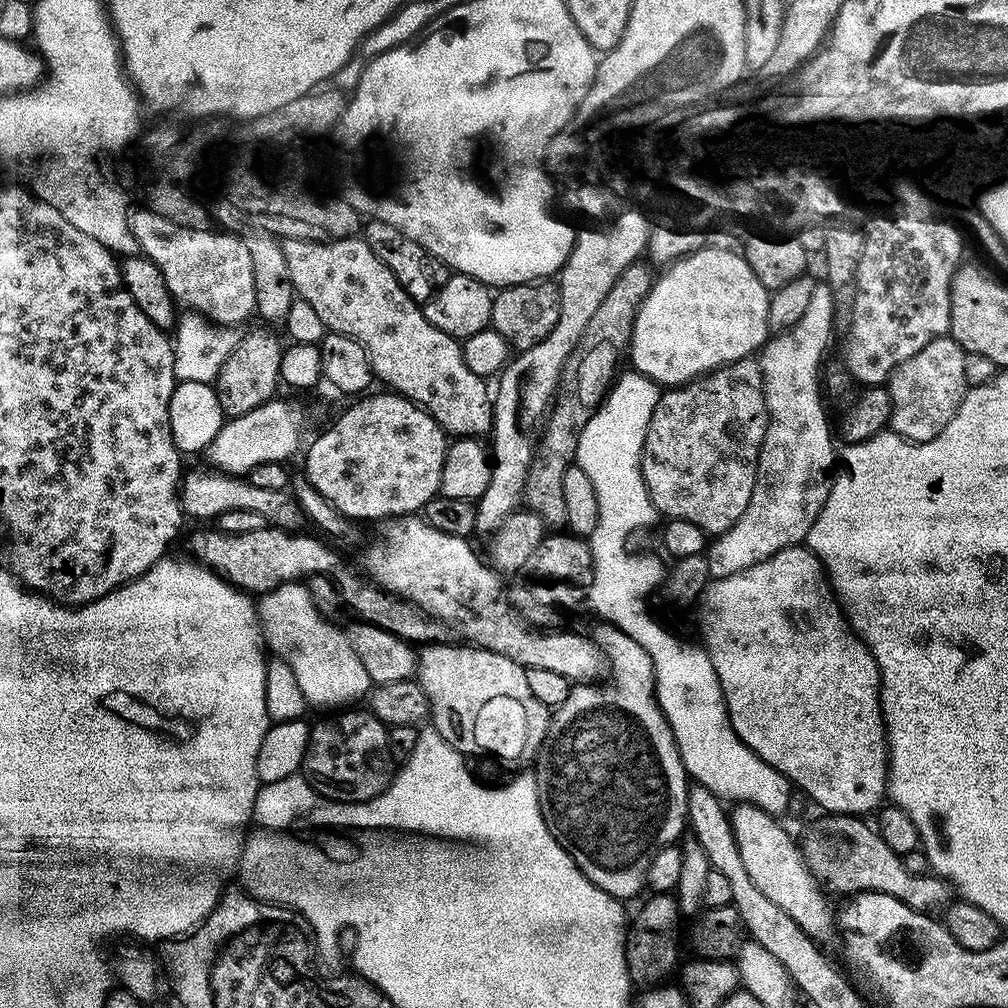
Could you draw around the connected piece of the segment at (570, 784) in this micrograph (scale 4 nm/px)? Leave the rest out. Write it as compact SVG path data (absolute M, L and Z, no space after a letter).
M612 632L608 636L608 641L603 641L602 647L606 653L607 663L610 665L612 681L609 684L580 682L572 687L566 702L562 702L560 707L551 713L548 733L534 761L540 813L550 830L550 834L572 855L572 861L576 863L578 870L582 870L582 874L586 874L586 878L590 878L590 882L594 882L594 886L606 890L606 894L610 894L621 902L628 902L631 896L638 895L642 890L645 891L648 879L647 868L652 861L652 853L657 852L660 848L675 845L681 839L680 834L685 833L690 783L690 777L684 771L684 763L680 757L672 728L669 726L668 719L664 716L659 702L656 701L656 671L652 665L652 655L648 653L648 649L635 635L632 636L627 636L624 632Z

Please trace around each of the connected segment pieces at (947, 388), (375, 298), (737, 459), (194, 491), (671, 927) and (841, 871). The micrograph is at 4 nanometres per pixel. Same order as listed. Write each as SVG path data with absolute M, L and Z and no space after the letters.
M951 335L940 336L930 346L922 346L914 358L906 358L897 366L886 385L892 403L891 431L913 444L921 444L938 438L946 430L969 389L964 355L964 347Z
M359 235L327 238L328 240L303 240L296 236L283 241L286 266L290 266L290 278L296 287L296 295L310 302L310 306L322 318L325 329L346 338L354 338L358 346L368 351L372 370L377 381L391 391L413 400L431 414L436 423L452 438L484 438L492 430L493 393L486 385L485 377L474 374L464 361L461 341L450 334L442 334L430 322L426 322L424 309L406 294L398 278L378 258L378 254Z
M756 358L736 360L691 384L661 391L643 457L646 490L659 515L685 520L712 538L730 530L750 506L768 421L764 375Z
M207 470L192 472L183 477L180 485L180 502L189 517L197 516L200 520L218 518L227 512L256 512L263 516L269 525L285 530L296 530L301 527L302 513L300 504L291 491L262 490L254 486L251 479L239 476L227 476L224 472Z
M652 894L649 900L640 908L640 913L630 920L630 939L625 943L624 953L628 963L628 974L633 985L656 986L661 982L667 981L668 975L675 973L678 968L676 959L680 956L680 901L672 894Z
M824 814L821 817L805 830L804 841L801 839L798 845L803 852L804 864L822 889L829 893L890 894L890 898L898 898L898 902L925 914L935 913L935 908L943 909L953 899L953 885L940 876L910 874L904 865L904 858L894 854L894 850L882 842L880 833L867 819L839 814Z

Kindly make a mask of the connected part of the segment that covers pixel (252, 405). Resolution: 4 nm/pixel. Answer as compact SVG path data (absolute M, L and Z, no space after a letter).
M264 326L259 327L237 339L226 362L222 362L220 375L214 381L218 402L224 407L225 413L229 417L241 416L262 406L267 400L271 400L277 395L276 387L281 387L280 354L282 343L280 344L279 338L272 333L275 331Z

